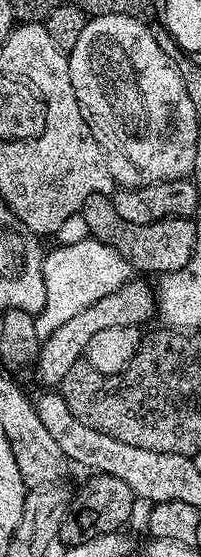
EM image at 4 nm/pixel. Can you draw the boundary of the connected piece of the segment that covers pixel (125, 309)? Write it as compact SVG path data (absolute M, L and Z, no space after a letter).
M138 280L126 282L124 286L117 288L117 292L109 292L109 296L101 296L101 300L89 304L85 312L77 312L73 320L61 324L57 332L42 339L39 356L34 359L33 367L35 366L36 372L39 373L40 380L47 385L44 387L58 387L65 380L69 368L73 368L73 364L81 361L89 340L96 332L101 332L104 328L142 327L143 322L149 321L151 317L154 319L156 314L157 294L152 283L150 286L149 283L138 282Z

